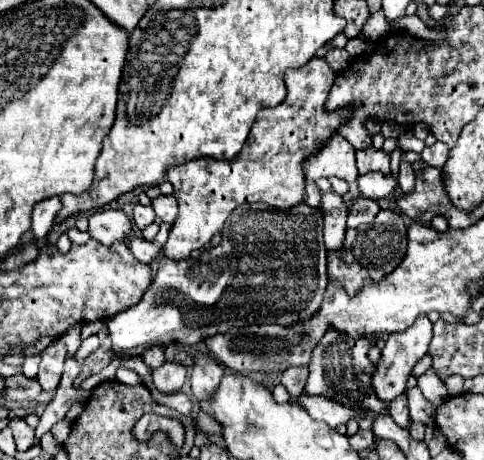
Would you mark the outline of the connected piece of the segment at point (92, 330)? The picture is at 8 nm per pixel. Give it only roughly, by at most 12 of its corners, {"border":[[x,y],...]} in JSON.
{"border":[[103,320],[82,324],[82,340],[97,335],[103,328]]}

